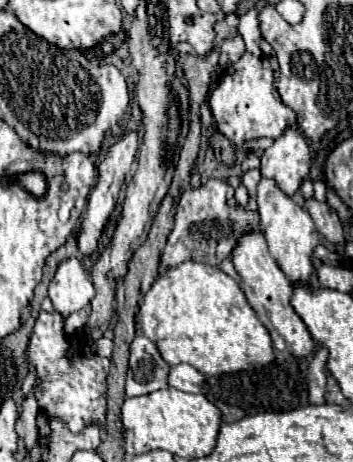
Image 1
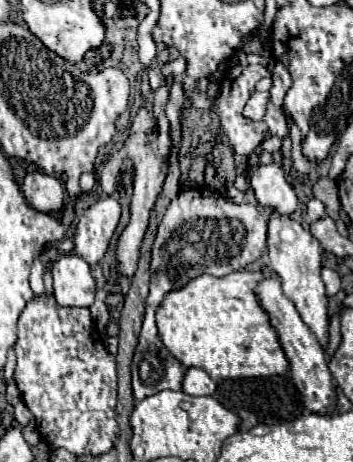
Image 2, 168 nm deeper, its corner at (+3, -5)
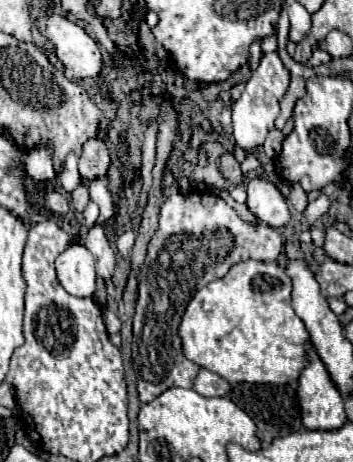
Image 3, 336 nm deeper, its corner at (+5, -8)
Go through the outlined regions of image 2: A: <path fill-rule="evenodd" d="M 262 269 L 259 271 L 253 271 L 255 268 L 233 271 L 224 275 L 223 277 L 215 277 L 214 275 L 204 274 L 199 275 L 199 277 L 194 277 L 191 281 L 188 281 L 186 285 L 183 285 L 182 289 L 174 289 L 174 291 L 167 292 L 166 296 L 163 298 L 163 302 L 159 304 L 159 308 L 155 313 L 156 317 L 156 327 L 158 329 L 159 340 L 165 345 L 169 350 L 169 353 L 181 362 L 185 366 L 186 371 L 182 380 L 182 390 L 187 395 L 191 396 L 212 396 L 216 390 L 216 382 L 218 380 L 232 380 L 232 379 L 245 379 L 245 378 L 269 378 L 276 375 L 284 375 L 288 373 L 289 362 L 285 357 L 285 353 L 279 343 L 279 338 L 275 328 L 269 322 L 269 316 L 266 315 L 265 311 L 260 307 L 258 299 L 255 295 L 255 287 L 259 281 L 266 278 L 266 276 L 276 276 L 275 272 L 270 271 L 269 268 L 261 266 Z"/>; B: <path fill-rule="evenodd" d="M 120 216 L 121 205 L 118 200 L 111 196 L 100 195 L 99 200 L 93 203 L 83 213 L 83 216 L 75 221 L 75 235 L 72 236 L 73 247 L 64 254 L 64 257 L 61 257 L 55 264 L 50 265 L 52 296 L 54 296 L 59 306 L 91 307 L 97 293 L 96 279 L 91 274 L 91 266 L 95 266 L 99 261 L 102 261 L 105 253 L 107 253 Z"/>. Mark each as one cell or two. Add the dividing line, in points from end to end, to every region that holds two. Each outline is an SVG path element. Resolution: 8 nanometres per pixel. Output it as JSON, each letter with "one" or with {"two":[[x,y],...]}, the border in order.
{"A":{"two":[[186,368],[189,366],[202,368],[216,381]]},"B":{"two":[[68,252],[79,255],[90,267]]}}

